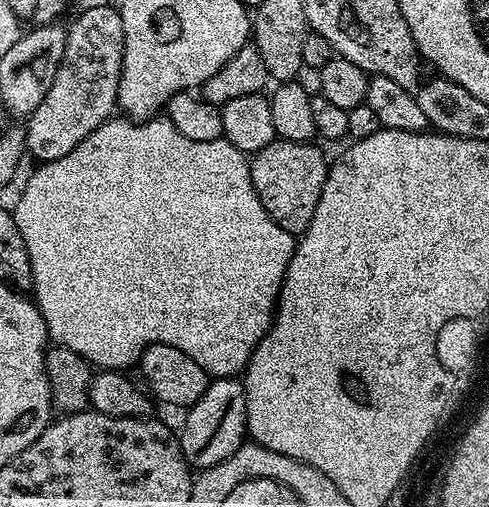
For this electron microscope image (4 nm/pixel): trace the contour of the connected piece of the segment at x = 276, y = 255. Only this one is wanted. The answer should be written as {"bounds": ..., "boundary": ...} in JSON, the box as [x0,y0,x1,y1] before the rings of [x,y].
{"bounds":[11,118,297,377],"boundary":[[[110,118],[95,128],[86,138],[82,138],[82,142],[78,142],[78,146],[74,146],[74,150],[70,150],[70,154],[62,154],[62,158],[36,166],[16,200],[16,208],[11,209],[18,234],[25,242],[30,269],[33,270],[30,292],[46,322],[49,337],[56,344],[74,350],[74,354],[82,354],[82,358],[100,370],[128,370],[131,364],[133,367],[139,361],[145,348],[151,344],[165,344],[182,350],[182,354],[190,354],[190,358],[194,358],[194,362],[198,362],[209,377],[239,377],[247,368],[252,351],[272,324],[276,300],[284,284],[284,272],[296,252],[297,237],[282,230],[282,226],[278,226],[278,222],[266,214],[266,206],[262,206],[254,190],[249,157],[228,140],[221,138],[214,142],[194,142],[178,134],[172,121],[167,118],[149,118],[139,122],[127,118],[116,119]]]}

